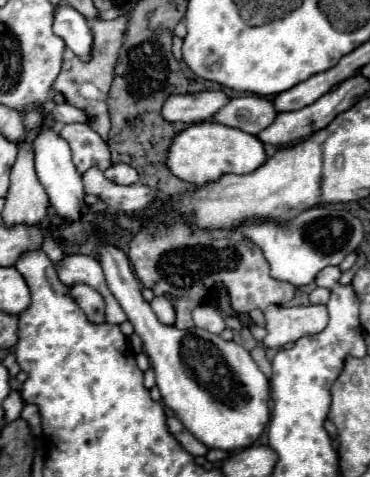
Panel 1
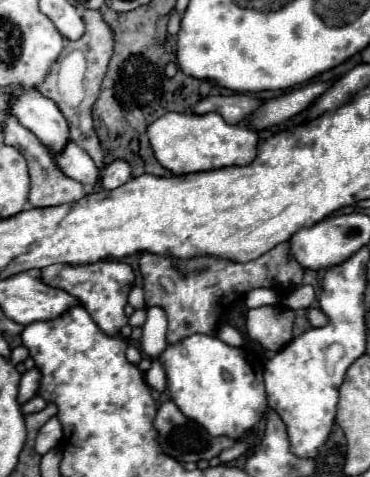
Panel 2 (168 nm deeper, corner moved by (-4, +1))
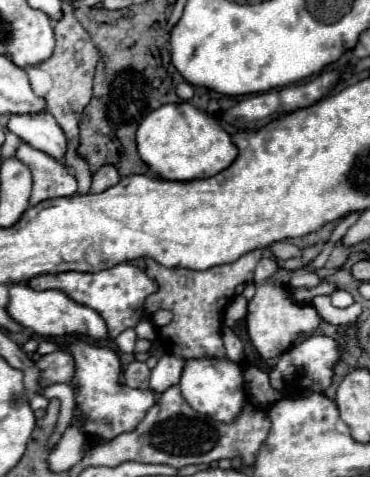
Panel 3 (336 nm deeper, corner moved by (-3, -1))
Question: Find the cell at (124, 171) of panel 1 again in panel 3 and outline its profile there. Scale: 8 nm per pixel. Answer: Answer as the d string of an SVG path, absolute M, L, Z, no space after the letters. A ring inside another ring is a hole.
M105 164L103 168L99 168L99 170L93 174L91 194L95 194L95 192L105 192L107 188L115 186L119 180L121 180L121 176L119 176L117 168L111 166L111 164Z

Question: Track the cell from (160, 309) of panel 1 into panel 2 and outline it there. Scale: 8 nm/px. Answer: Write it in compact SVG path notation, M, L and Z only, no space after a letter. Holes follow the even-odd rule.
M148 308L146 324L142 326L140 349L150 358L158 358L166 350L166 314L160 308Z

